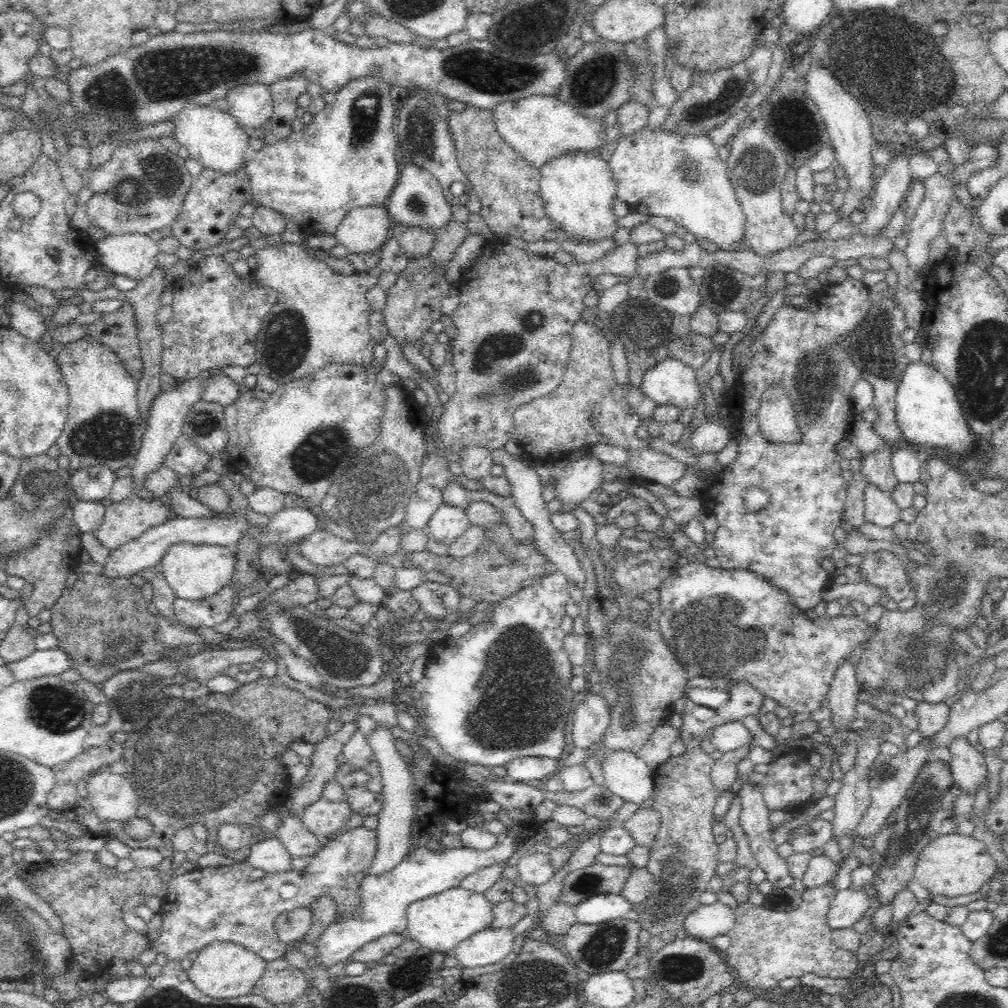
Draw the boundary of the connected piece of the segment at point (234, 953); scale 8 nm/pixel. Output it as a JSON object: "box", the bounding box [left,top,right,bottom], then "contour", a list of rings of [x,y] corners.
{"box":[187,941,267,999],"contour":[[[220,941],[199,950],[187,974],[191,983],[204,995],[215,999],[231,999],[250,993],[266,971],[267,963],[258,953],[245,949],[240,944]]]}

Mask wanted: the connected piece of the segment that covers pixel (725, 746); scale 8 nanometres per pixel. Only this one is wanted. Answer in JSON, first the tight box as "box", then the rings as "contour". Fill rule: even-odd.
{"box":[707,721,754,753],"contour":[[[735,721],[729,724],[718,726],[707,743],[710,750],[728,753],[740,748],[754,745],[754,738],[742,721]]]}

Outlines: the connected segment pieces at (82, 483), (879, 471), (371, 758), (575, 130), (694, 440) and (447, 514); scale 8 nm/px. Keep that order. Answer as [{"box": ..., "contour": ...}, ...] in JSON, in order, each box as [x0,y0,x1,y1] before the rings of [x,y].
[{"box":[70,466,116,501],"contour":[[[90,466],[71,471],[70,487],[79,500],[102,501],[109,498],[116,479],[115,471],[104,466]]]},{"box":[861,445,898,495],"contour":[[[888,445],[878,448],[876,452],[870,452],[863,460],[861,466],[862,478],[865,484],[873,484],[882,492],[893,495],[898,486],[898,479],[892,470],[891,456],[893,449]]]},{"box":[343,729,381,779],"contour":[[[358,729],[353,738],[343,747],[343,753],[348,763],[356,766],[356,769],[370,774],[370,779],[381,779],[380,766],[374,752],[367,743],[367,738]]]},{"box":[491,95,605,169],"contour":[[[532,95],[504,101],[491,111],[497,132],[504,142],[537,169],[558,155],[572,151],[596,152],[601,148],[605,131],[603,121],[584,116],[556,96]]]},{"box":[691,419,730,454],"contour":[[[707,419],[691,435],[692,452],[696,454],[718,454],[726,448],[730,435],[723,425]]]},{"box":[426,503,471,545],"contour":[[[444,503],[426,526],[427,538],[449,545],[471,525],[465,509]]]}]

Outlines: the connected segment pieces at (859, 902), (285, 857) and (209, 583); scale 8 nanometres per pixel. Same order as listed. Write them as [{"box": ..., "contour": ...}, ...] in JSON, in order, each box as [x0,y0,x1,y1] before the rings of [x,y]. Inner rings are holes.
[{"box":[827,888,870,930],"contour":[[[852,888],[840,889],[832,900],[827,912],[827,925],[832,930],[852,928],[865,914],[870,904],[864,890]]]},{"box":[243,837,292,872],"contour":[[[276,837],[258,842],[243,856],[250,865],[266,872],[292,870],[292,857]]]},{"box":[157,544,236,600],"contour":[[[172,544],[162,556],[157,568],[174,591],[176,597],[184,600],[204,600],[226,588],[234,578],[236,551],[209,544]]]}]

